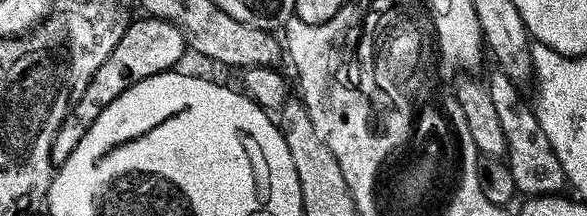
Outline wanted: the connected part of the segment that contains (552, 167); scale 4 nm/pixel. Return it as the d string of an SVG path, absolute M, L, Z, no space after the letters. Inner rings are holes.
M498 67L488 75L486 80L487 93L490 101L494 103L494 108L499 118L506 145L506 164L512 175L516 190L523 196L551 196L559 194L567 184L567 177L562 171L558 157L554 154L553 147L538 123L536 112L533 106L524 101L515 81L505 75L504 71Z

